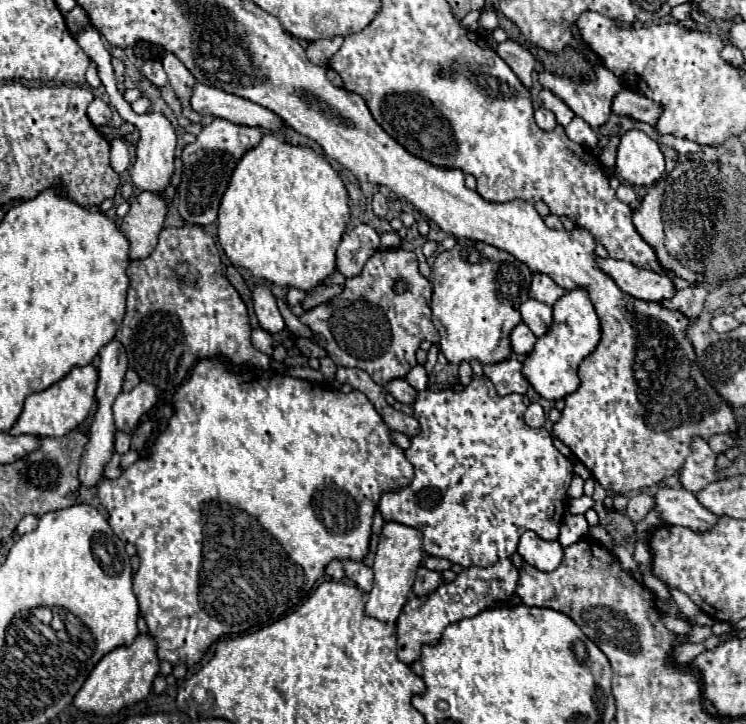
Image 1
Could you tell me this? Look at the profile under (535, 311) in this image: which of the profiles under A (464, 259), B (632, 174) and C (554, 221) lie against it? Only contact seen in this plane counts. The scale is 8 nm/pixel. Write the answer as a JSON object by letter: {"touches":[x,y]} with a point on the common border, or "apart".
{"A":{"touches":[520,310]},"B":"apart","C":"apart"}

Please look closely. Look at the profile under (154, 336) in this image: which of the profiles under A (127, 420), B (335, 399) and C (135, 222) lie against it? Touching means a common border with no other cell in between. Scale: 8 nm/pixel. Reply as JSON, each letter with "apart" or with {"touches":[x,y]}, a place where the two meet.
{"A":{"touches":[152,385]},"B":{"touches":[196,364]},"C":{"touches":[152,250]}}

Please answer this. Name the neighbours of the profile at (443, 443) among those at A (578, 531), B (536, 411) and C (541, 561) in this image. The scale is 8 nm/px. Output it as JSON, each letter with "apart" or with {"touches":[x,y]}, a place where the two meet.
{"A":{"touches":[559,527]},"B":{"touches":[526,422]},"C":{"touches":[537,534]}}

